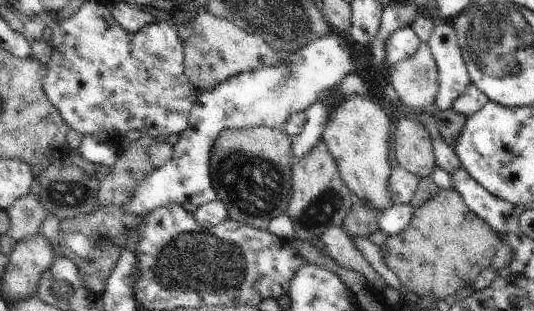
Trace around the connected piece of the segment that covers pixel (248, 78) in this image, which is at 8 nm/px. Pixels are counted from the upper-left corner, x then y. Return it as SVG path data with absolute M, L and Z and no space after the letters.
M330 33L298 51L288 52L282 63L234 75L199 94L192 105L188 127L179 133L180 139L173 145L170 159L135 185L130 203L124 205L126 212L144 217L164 203L192 203L200 207L214 201L217 193L212 185L208 160L220 133L228 128L256 126L282 130L291 117L307 110L327 92L338 89L347 75L358 71L353 45L345 37Z

